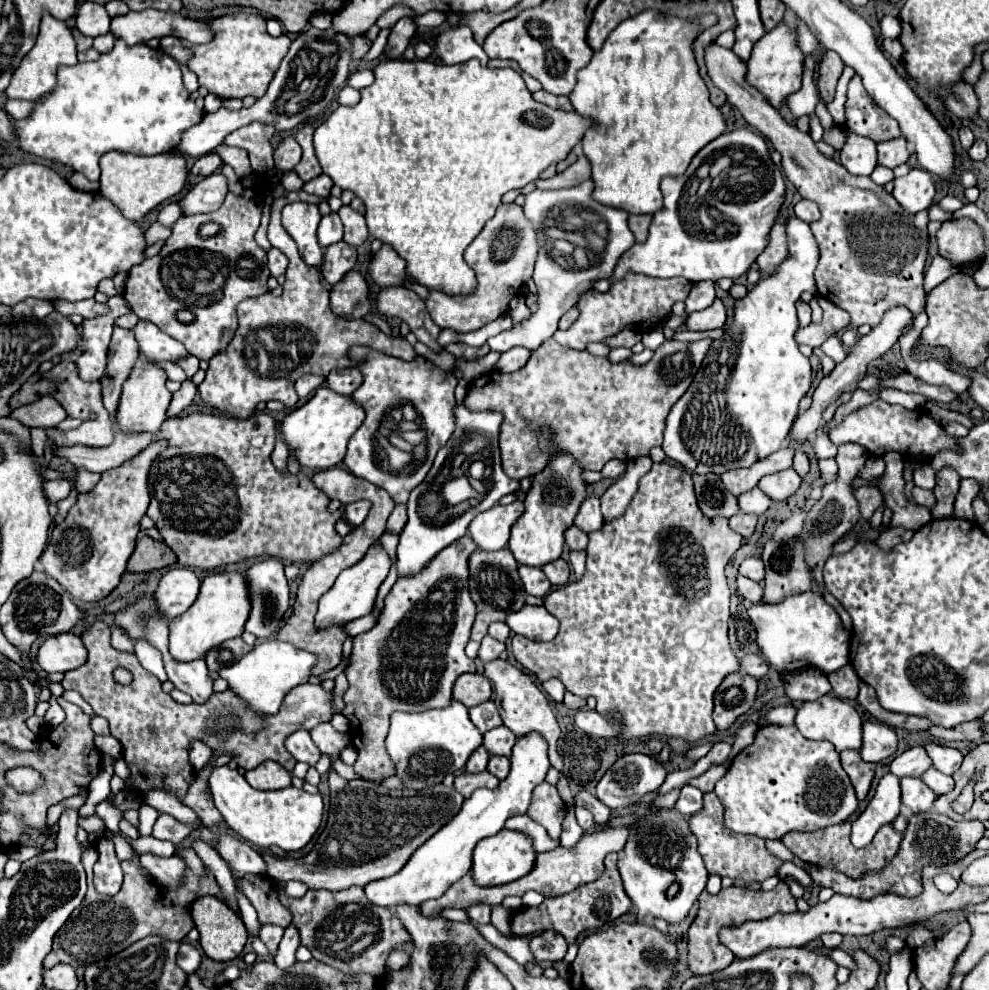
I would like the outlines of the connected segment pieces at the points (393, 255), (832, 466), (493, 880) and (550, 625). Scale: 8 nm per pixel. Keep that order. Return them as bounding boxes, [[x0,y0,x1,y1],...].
[[368,244,416,288],[818,458,838,478],[472,828,536,886],[506,604,558,642]]

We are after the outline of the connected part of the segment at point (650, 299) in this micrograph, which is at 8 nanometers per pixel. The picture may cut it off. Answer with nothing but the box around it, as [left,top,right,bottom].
[554,274,692,350]

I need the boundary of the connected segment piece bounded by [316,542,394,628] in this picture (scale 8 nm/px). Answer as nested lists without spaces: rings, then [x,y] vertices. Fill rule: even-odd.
[[[380,542],[374,544],[368,550],[368,554],[364,556],[364,560],[360,560],[358,564],[346,568],[338,576],[336,584],[328,590],[328,594],[324,594],[320,598],[320,606],[318,606],[318,614],[316,614],[316,626],[318,628],[328,628],[332,624],[346,624],[348,620],[356,620],[360,616],[370,614],[372,604],[376,600],[376,594],[378,594],[378,588],[386,580],[392,562],[394,560],[388,556],[388,552],[384,550],[384,546]]]

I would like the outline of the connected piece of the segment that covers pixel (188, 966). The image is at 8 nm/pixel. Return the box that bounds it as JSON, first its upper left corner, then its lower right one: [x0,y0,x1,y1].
[176,942,202,974]

